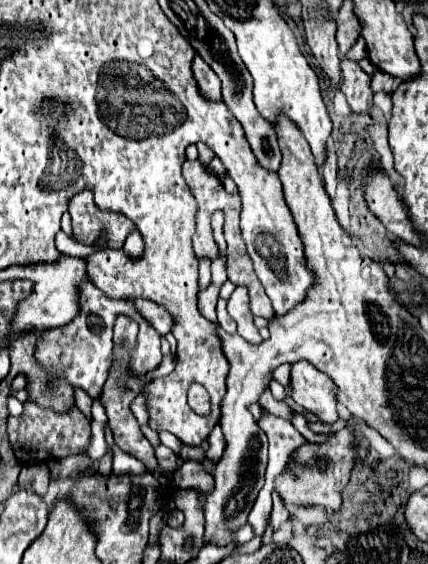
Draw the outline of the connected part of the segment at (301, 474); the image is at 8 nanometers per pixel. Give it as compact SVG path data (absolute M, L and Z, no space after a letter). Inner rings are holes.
M341 428L333 438L329 438L325 444L303 444L299 446L291 458L289 464L295 464L295 474L291 476L287 470L283 470L277 480L275 488L281 494L285 502L297 504L297 506L321 506L325 510L339 510L341 508L341 492L349 482L349 476L357 464L357 440L355 434L349 428ZM325 456L329 460L329 468L325 472L315 468L315 458Z

